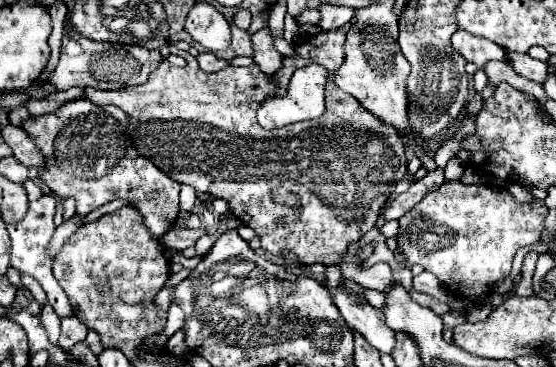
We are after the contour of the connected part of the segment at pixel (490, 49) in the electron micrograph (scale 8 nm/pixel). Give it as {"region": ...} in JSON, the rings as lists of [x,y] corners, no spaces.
{"region":[[[459,28],[453,36],[451,36],[451,44],[455,48],[455,52],[459,52],[467,62],[473,62],[479,70],[483,70],[483,64],[489,60],[503,60],[505,62],[505,48],[501,48],[499,44],[473,36],[467,30]]]}

